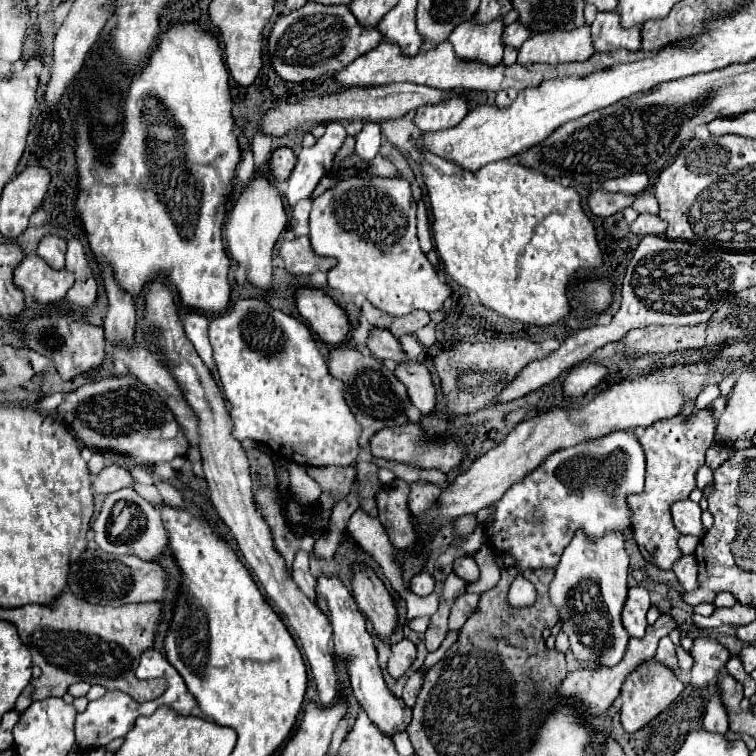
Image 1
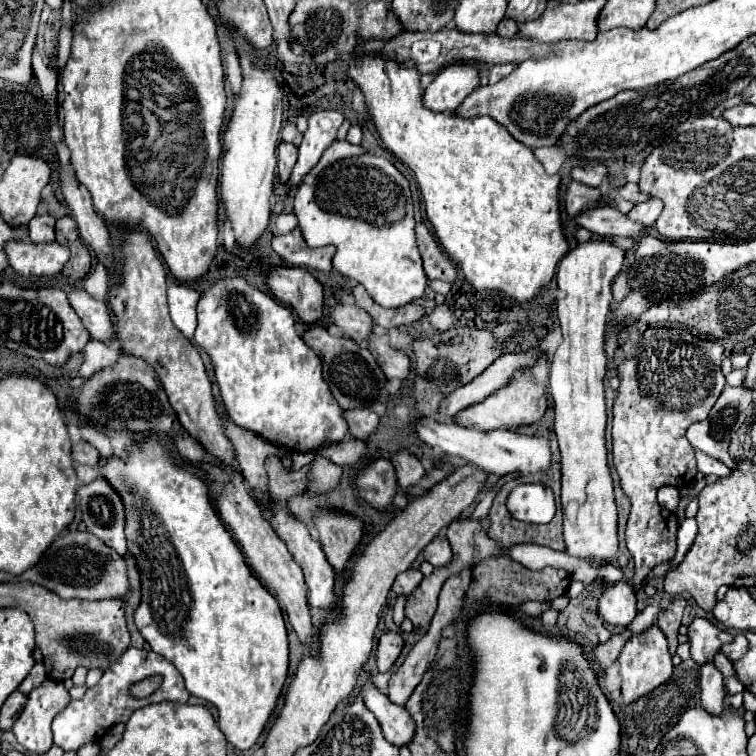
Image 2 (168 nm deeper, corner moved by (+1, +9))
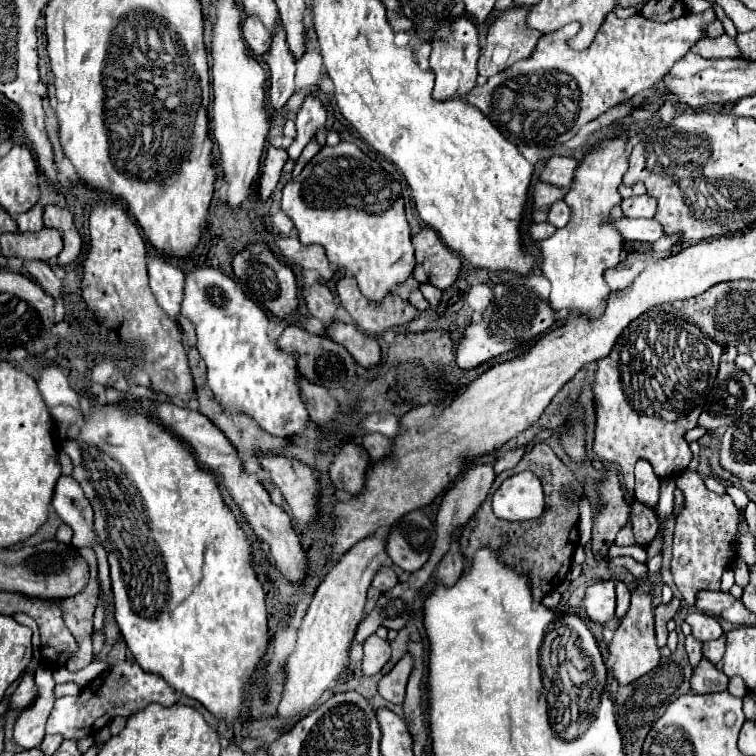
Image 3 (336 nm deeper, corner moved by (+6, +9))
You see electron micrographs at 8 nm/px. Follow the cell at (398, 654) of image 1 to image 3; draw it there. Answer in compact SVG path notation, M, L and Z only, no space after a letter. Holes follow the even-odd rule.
M376 633L370 635L364 641L364 659L362 659L364 675L376 675L386 665L388 659L390 659L390 643L386 639L380 639Z

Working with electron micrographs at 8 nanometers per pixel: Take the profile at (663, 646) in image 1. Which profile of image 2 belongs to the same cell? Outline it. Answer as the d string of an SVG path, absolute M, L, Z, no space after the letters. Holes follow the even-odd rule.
M677 597L657 617L657 625L661 627L661 631L665 633L665 637L669 641L669 653L671 655L675 655L675 649L677 649L677 631L682 625L682 617L686 605L687 601L683 597Z

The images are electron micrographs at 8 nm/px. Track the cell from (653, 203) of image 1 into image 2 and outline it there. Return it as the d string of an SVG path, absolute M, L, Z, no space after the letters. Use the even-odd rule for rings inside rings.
M625 183L625 185L619 189L619 195L621 195L623 199L631 201L633 204L641 203L649 198L646 194L639 191L637 183Z

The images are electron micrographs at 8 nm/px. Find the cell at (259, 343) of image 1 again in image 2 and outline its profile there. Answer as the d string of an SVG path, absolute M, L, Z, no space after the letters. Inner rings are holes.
M243 277L215 281L207 291L201 293L193 341L211 357L229 419L243 429L249 429L265 437L269 443L289 449L291 453L313 451L325 443L339 443L347 433L341 407L321 377L321 359L295 331L295 315L289 307L249 285Z

